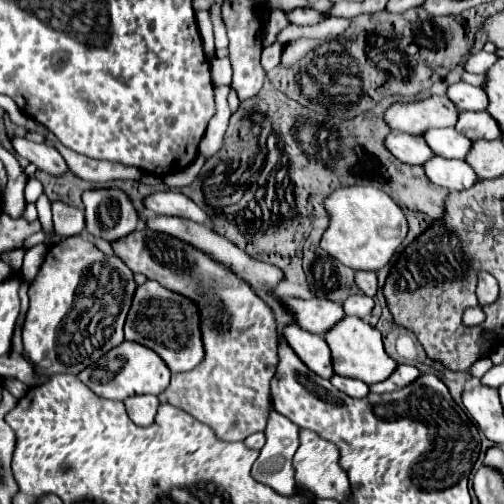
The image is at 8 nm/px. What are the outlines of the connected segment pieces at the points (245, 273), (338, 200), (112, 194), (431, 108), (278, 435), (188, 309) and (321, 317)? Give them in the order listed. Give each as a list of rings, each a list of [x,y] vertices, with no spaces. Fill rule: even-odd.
[[[150,217],[148,219],[148,227],[152,231],[162,231],[170,237],[178,237],[180,241],[186,241],[188,245],[194,245],[196,249],[202,249],[202,253],[210,253],[210,257],[214,257],[214,261],[234,269],[234,273],[238,273],[244,281],[248,281],[248,285],[252,285],[254,293],[258,293],[266,305],[270,305],[272,313],[274,313],[274,319],[276,319],[276,325],[278,325],[278,331],[282,331],[286,325],[294,323],[294,317],[290,317],[290,313],[286,313],[286,309],[282,309],[282,301],[278,299],[278,295],[274,295],[274,289],[284,281],[282,277],[282,269],[278,269],[276,265],[270,265],[270,263],[264,263],[264,261],[258,261],[254,257],[250,257],[244,249],[236,247],[232,241],[228,241],[226,237],[210,231],[206,225],[198,225],[194,221],[188,221],[188,219],[180,219],[180,217]]]
[[[352,185],[336,189],[326,199],[330,225],[322,235],[320,247],[354,271],[380,271],[386,267],[408,233],[408,221],[402,209],[372,185]]]
[[[88,189],[82,193],[86,231],[106,241],[116,241],[136,229],[138,213],[122,189]]]
[[[434,95],[416,103],[396,103],[384,113],[384,119],[394,131],[422,135],[426,129],[454,127],[458,113],[458,107],[448,97]]]
[[[270,405],[270,417],[264,433],[266,445],[252,467],[252,475],[256,481],[272,487],[276,493],[292,495],[292,455],[298,449],[298,425],[282,417]]]
[[[146,281],[138,287],[124,333],[126,339],[138,341],[150,349],[154,349],[170,367],[172,373],[180,371],[192,371],[202,363],[204,357],[204,345],[202,345],[202,331],[200,331],[200,313],[198,305],[192,305],[188,297],[182,297],[182,293],[174,293],[172,289],[166,289],[158,281]]]
[[[282,297],[282,301],[296,315],[296,323],[316,335],[326,335],[326,331],[332,329],[344,317],[344,309],[328,299]]]

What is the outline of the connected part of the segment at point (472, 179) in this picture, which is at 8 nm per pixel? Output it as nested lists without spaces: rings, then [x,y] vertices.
[[[432,157],[428,163],[424,163],[424,171],[432,183],[446,187],[448,191],[464,191],[478,181],[474,169],[470,169],[466,161],[458,159]]]

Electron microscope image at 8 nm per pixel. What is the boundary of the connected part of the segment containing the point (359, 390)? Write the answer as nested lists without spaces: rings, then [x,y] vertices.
[[[334,375],[334,377],[330,379],[330,383],[332,383],[336,389],[340,389],[342,393],[346,393],[346,395],[350,395],[350,397],[354,397],[354,399],[362,399],[362,397],[366,397],[366,395],[370,393],[368,385],[366,385],[364,381],[358,381],[358,379],[348,379],[348,377]]]

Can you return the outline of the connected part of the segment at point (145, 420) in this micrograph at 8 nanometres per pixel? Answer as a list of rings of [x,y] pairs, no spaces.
[[[134,395],[134,397],[128,397],[124,403],[126,403],[128,417],[138,425],[150,425],[160,405],[156,395]]]

